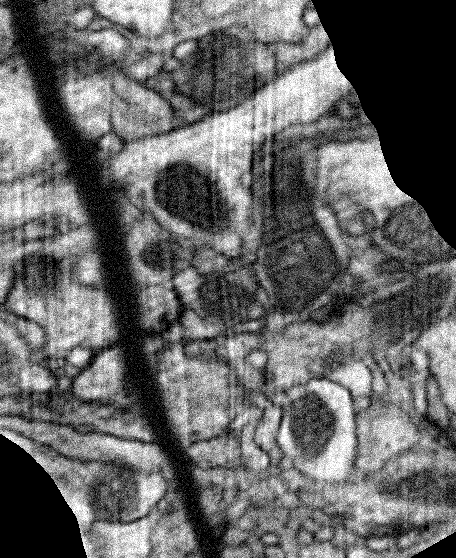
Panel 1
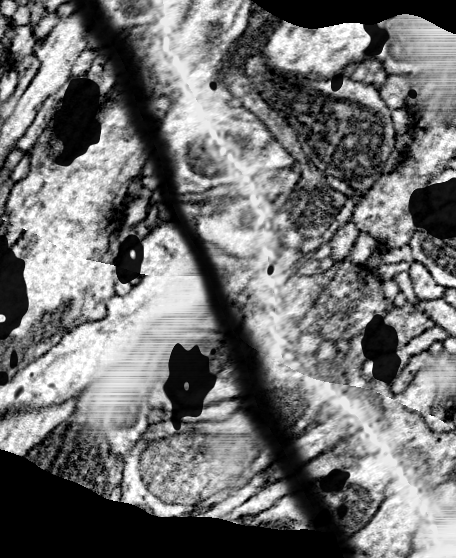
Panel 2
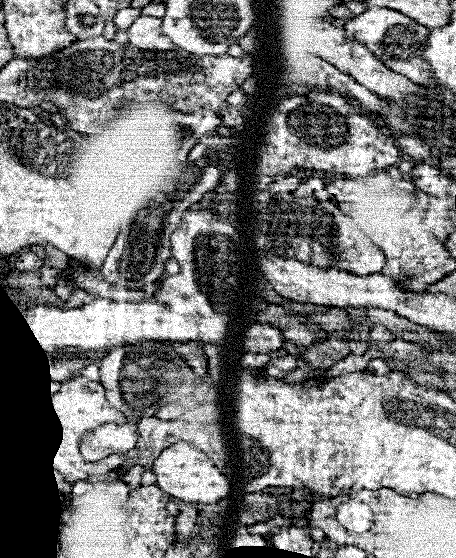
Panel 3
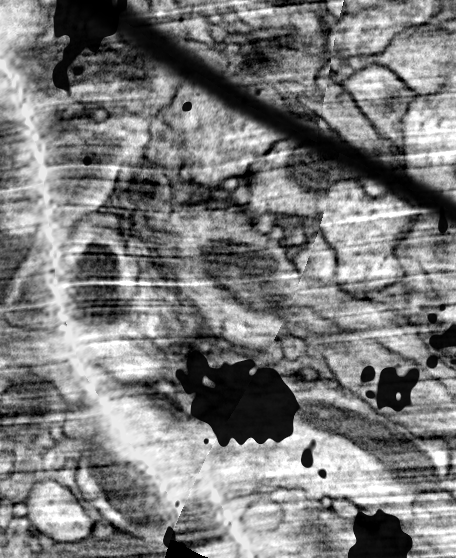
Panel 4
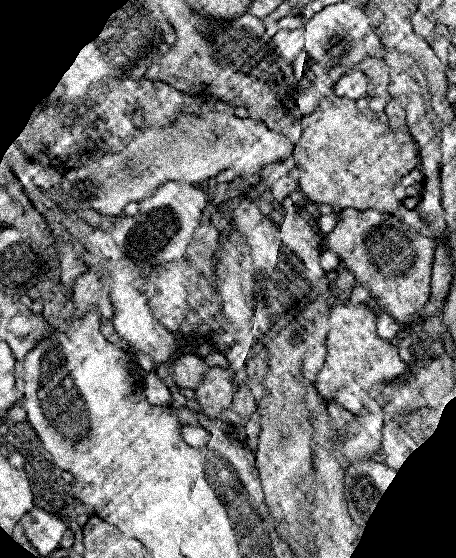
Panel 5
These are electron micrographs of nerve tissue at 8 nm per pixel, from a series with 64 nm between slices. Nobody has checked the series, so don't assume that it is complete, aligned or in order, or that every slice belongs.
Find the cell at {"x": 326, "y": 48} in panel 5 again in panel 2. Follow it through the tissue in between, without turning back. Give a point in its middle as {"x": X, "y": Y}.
{"x": 455, "y": 242}

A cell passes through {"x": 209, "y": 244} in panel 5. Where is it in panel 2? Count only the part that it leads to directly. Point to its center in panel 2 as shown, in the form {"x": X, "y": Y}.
{"x": 280, "y": 181}

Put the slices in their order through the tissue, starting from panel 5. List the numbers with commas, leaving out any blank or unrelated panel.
5, 4, 3, 1, 2

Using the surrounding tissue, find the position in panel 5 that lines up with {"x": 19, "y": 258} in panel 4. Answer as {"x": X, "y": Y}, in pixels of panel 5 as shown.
{"x": 101, "y": 149}

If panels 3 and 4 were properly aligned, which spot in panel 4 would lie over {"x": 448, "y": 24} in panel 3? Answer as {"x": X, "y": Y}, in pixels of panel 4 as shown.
{"x": 436, "y": 90}

